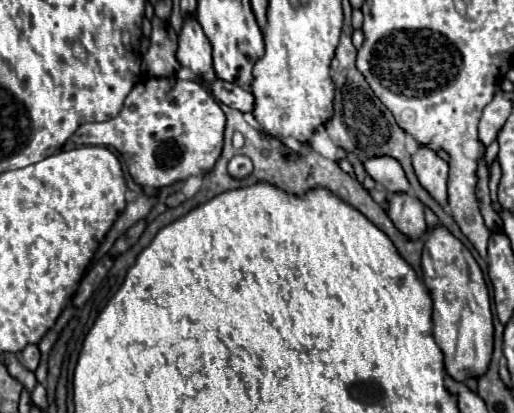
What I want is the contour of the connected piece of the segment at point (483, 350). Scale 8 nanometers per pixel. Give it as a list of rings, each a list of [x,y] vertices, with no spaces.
[[[437,224],[427,232],[421,268],[423,282],[433,298],[433,338],[445,356],[447,374],[457,382],[467,376],[481,376],[493,354],[493,322],[489,292],[479,264],[459,238]]]

